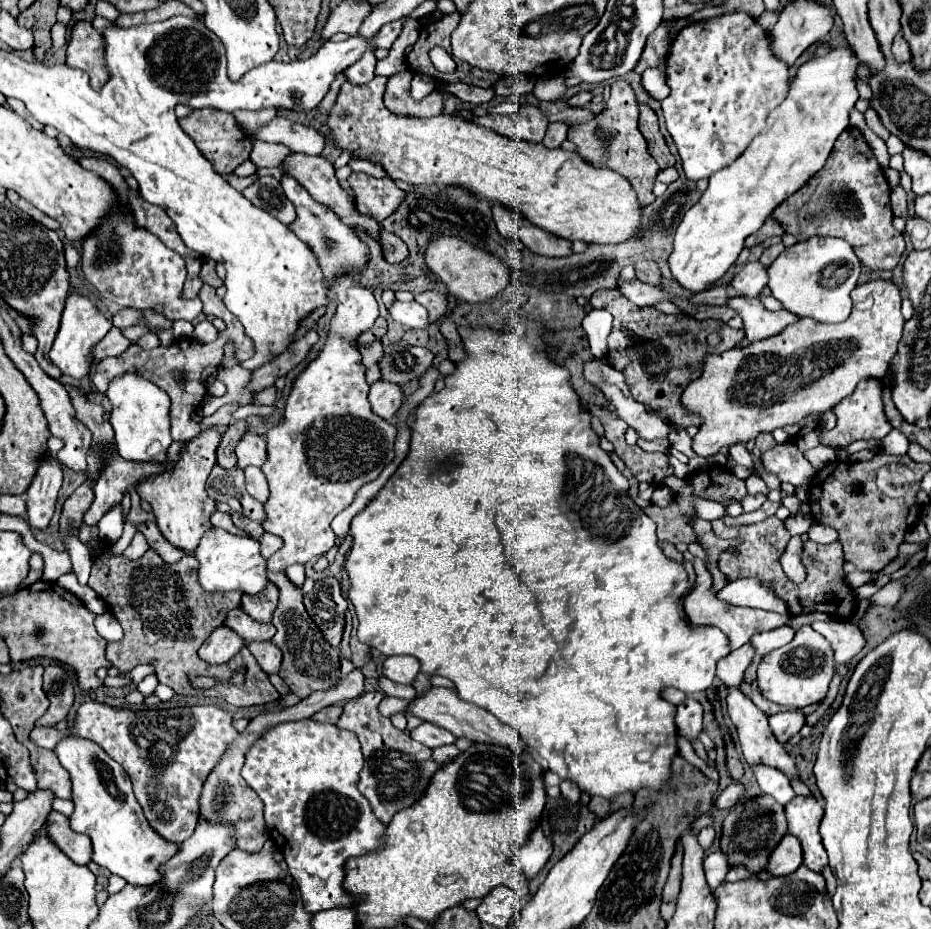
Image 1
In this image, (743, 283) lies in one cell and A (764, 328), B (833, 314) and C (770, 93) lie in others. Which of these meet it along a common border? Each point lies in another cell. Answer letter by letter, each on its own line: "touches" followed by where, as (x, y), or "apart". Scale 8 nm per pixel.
A: touches (750, 296)
B: touches (767, 276)
C: apart

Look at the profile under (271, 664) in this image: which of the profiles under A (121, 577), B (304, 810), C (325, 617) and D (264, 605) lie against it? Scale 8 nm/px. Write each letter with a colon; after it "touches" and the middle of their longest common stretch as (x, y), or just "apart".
A: touches (256, 660)
B: apart
C: apart
D: apart

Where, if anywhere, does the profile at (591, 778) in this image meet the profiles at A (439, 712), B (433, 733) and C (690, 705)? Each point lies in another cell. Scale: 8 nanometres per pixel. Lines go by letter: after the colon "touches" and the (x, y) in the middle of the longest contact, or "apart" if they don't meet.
A: touches (491, 714)
B: apart
C: touches (675, 721)

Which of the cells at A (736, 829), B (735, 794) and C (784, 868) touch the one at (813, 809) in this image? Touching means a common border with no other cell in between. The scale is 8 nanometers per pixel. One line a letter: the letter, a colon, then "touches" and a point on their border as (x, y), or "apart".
A: touches (785, 819)
B: apart
C: touches (799, 844)

